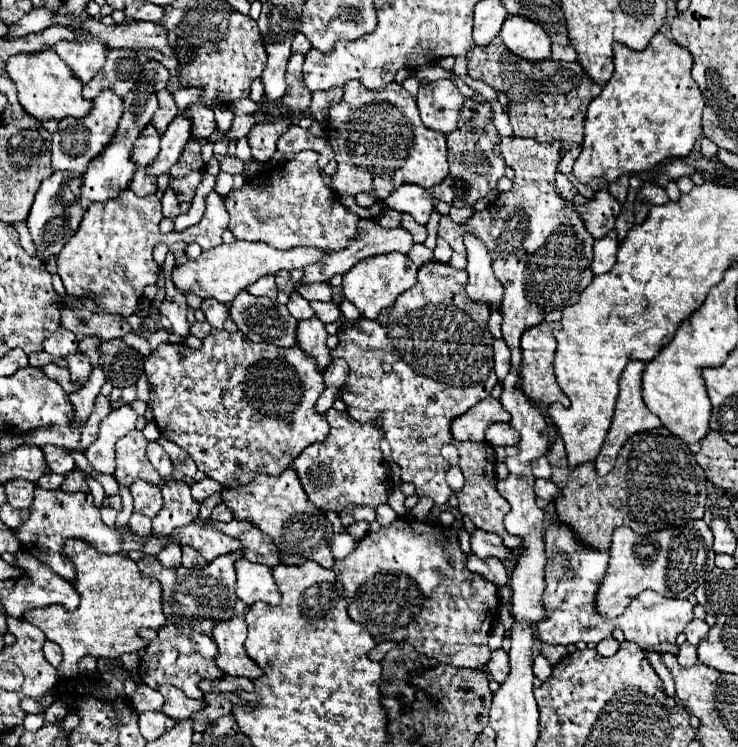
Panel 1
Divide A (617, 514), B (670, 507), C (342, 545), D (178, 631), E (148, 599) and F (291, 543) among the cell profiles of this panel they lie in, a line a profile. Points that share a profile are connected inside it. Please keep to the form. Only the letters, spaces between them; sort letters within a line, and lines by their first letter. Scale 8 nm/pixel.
A B
C
D
E
F

